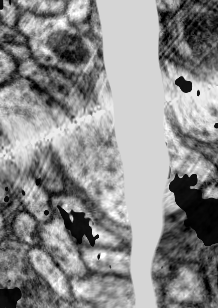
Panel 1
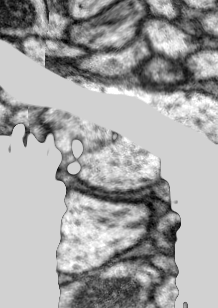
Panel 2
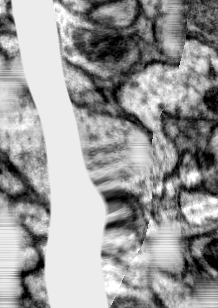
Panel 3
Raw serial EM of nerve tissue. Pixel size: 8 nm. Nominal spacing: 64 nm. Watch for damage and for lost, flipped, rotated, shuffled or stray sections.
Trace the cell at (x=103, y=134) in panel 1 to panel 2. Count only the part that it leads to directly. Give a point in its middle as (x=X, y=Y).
(x=122, y=158)

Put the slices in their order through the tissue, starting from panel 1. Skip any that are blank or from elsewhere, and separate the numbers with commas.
1, 2, 3

